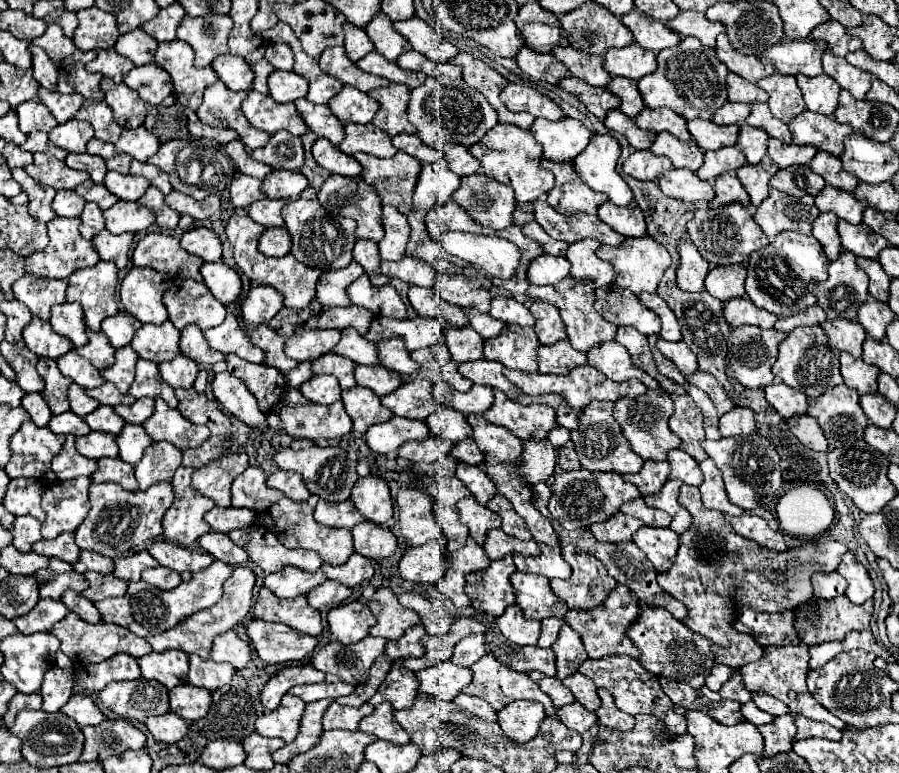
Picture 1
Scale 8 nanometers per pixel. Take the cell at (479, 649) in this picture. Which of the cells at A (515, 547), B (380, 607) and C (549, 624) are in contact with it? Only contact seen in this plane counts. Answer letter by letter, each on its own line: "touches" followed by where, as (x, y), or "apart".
A: apart
B: apart
C: apart

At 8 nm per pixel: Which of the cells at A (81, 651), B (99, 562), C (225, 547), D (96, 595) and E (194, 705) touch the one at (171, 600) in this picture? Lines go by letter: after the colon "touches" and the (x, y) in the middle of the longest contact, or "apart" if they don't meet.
A: touches (126, 628)
B: apart
C: touches (224, 562)
D: touches (115, 596)
E: apart

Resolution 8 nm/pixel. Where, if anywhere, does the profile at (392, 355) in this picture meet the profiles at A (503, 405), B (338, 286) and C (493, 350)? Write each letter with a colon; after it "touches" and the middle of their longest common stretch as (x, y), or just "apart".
A: apart
B: apart
C: apart

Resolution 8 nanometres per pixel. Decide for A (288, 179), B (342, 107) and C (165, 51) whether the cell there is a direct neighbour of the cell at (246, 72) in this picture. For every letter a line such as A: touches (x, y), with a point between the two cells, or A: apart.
A: apart
B: apart
C: touches (215, 72)

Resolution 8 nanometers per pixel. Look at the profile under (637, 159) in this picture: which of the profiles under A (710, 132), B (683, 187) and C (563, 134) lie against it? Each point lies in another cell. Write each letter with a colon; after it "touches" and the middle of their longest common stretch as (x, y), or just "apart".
A: apart
B: touches (662, 173)
C: apart

